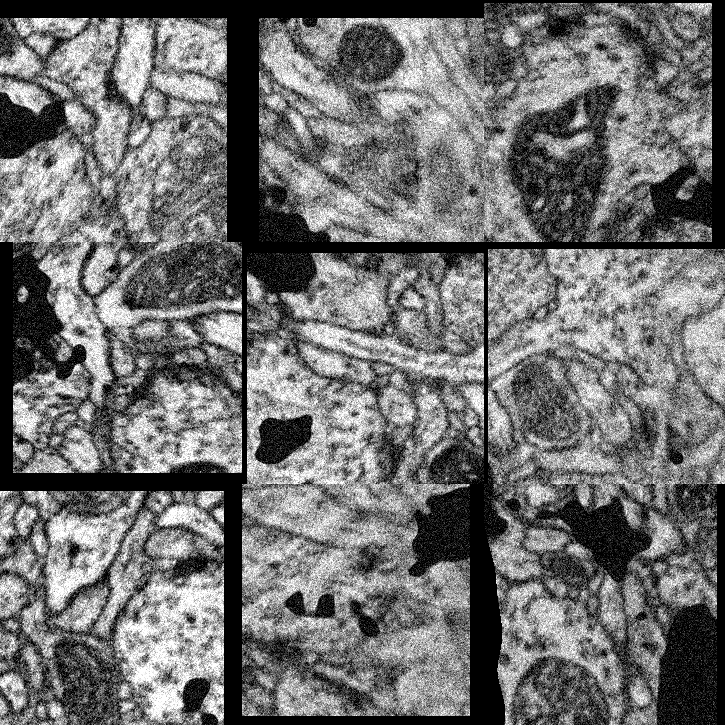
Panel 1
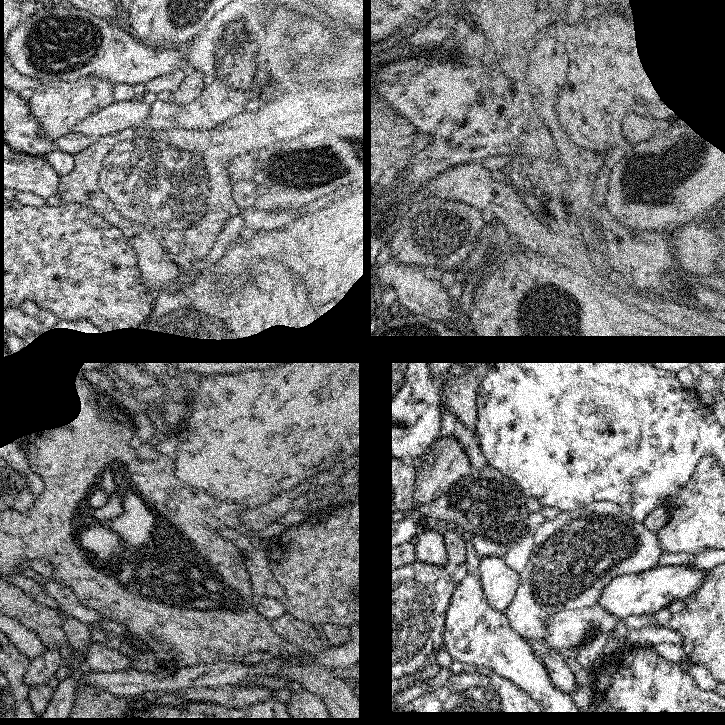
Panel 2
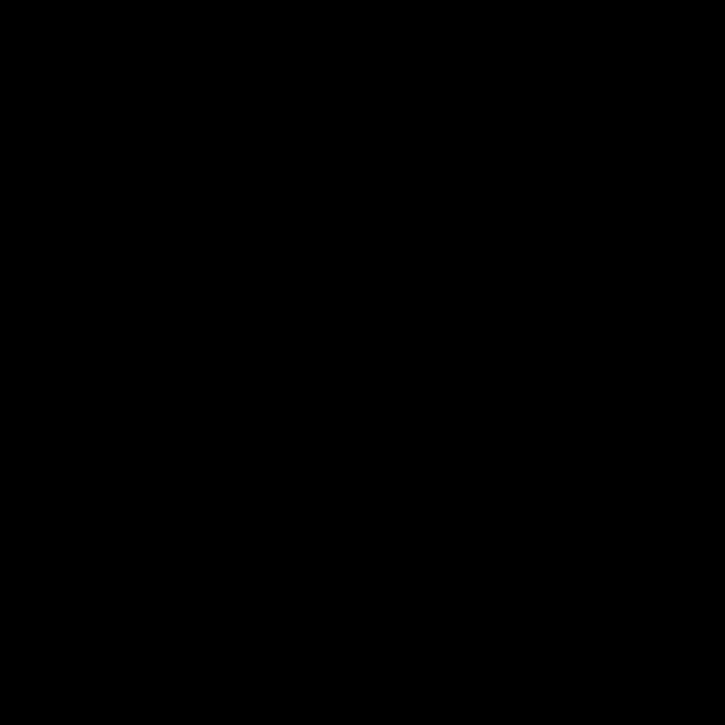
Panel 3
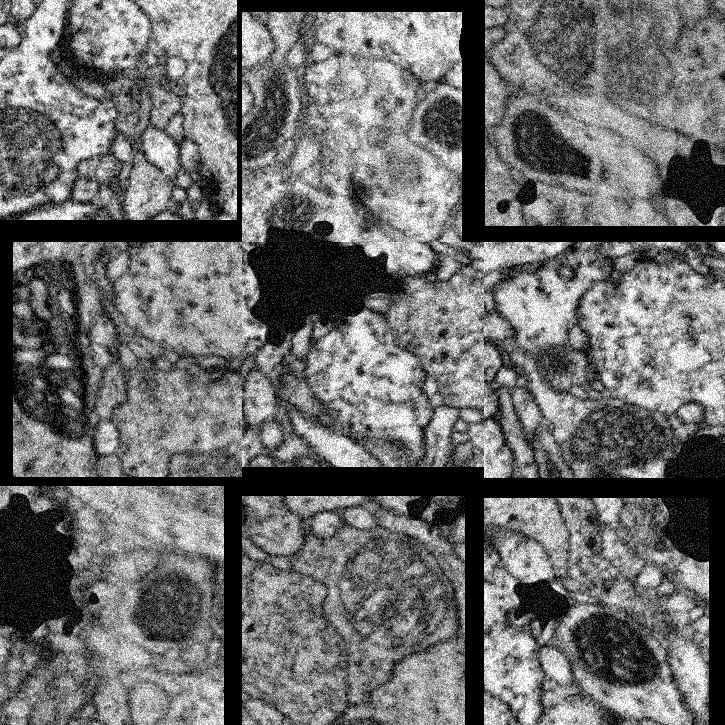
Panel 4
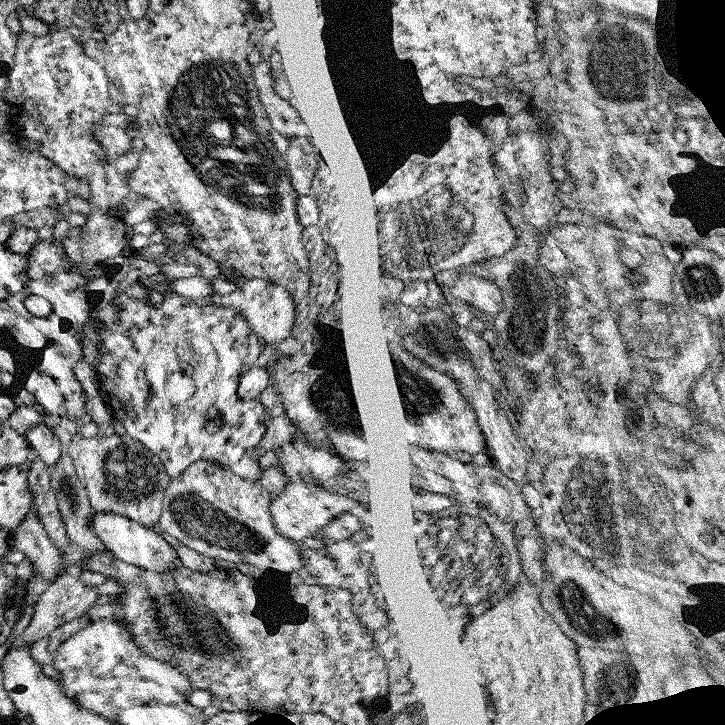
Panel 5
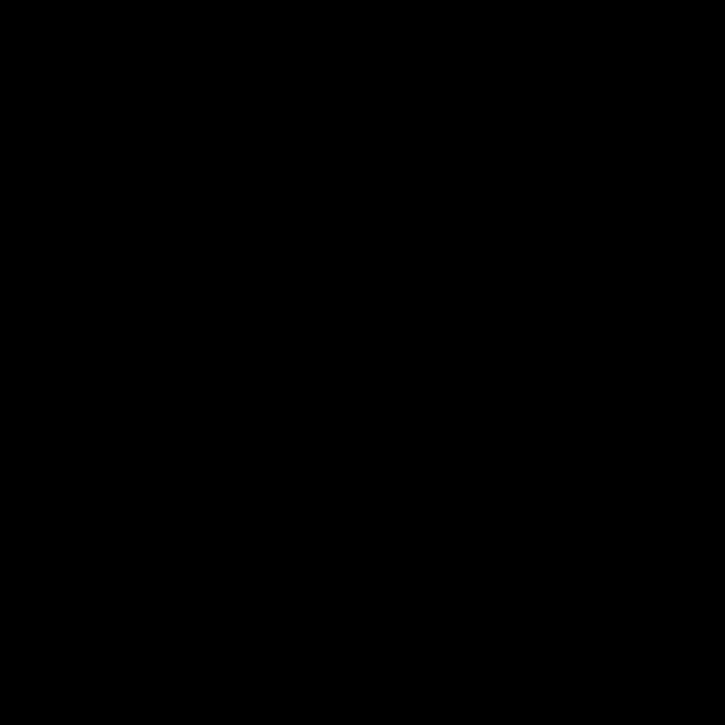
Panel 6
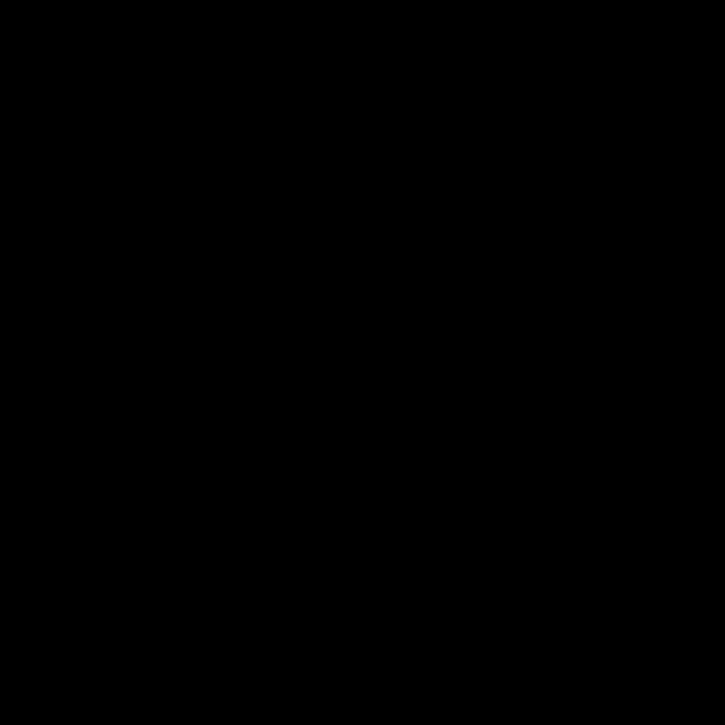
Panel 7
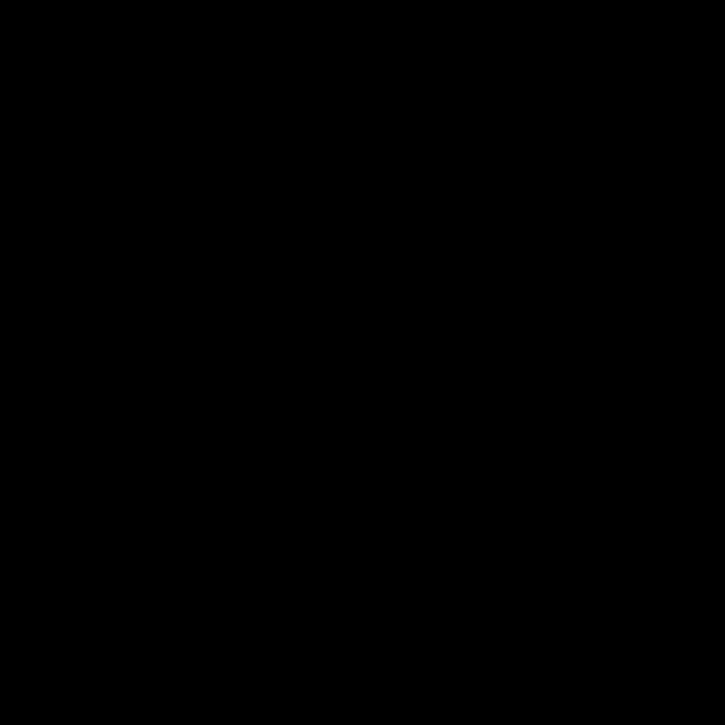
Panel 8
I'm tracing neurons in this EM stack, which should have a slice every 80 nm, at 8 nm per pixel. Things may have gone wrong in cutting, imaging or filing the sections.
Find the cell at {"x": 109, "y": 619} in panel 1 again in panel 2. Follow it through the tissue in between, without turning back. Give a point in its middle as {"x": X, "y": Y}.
{"x": 461, "y": 397}

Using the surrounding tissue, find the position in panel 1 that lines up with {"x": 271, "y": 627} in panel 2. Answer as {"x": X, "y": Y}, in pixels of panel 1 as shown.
{"x": 401, "y": 316}

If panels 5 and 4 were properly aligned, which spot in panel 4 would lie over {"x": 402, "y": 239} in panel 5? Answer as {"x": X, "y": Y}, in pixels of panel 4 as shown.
{"x": 644, "y": 519}

